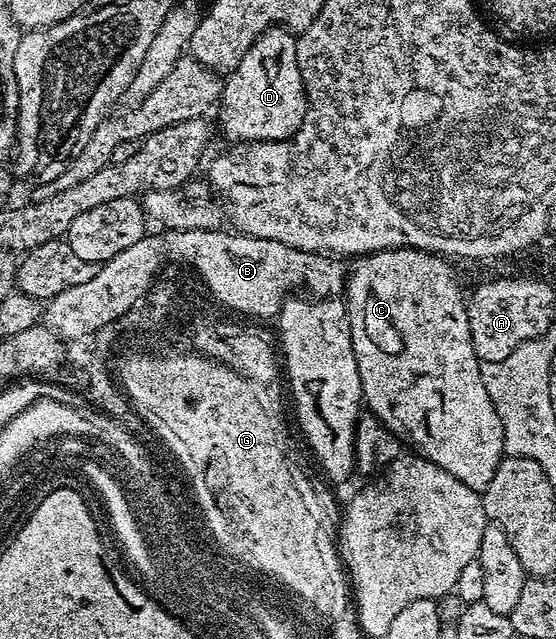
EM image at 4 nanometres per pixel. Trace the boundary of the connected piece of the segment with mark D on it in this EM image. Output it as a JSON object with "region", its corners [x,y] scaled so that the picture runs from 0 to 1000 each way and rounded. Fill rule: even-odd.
{"region":[[[509,39],[484,42],[475,53],[468,55],[464,64],[460,64],[435,89],[432,100],[414,113],[408,124],[401,128],[392,156],[392,169],[396,167],[396,199],[399,203],[403,203],[403,211],[406,216],[419,218],[419,221],[424,222],[419,225],[444,227],[450,224],[491,224],[502,218],[523,218],[525,213],[531,211],[534,202],[543,196],[543,189],[550,183],[550,171],[554,169],[554,147],[547,138],[543,114],[536,108],[536,77],[532,75],[532,63],[534,56]]]}

